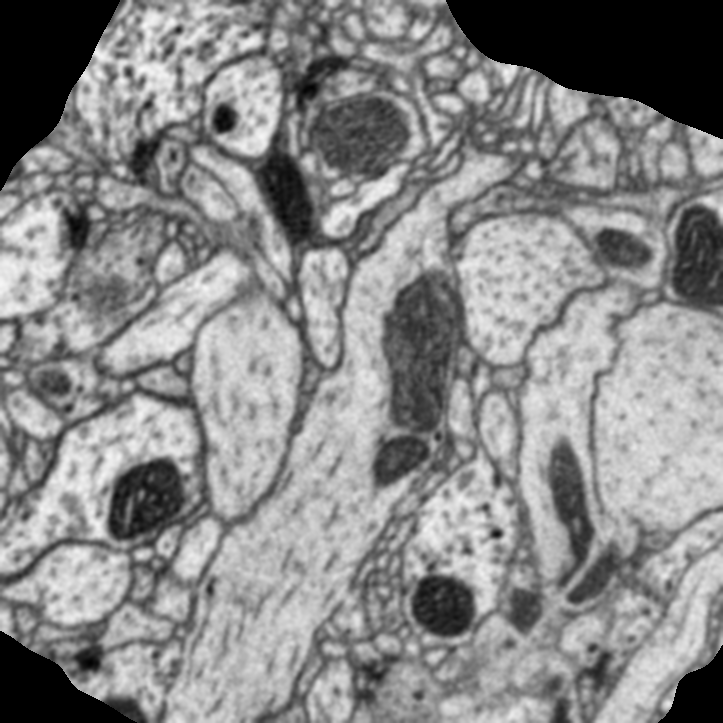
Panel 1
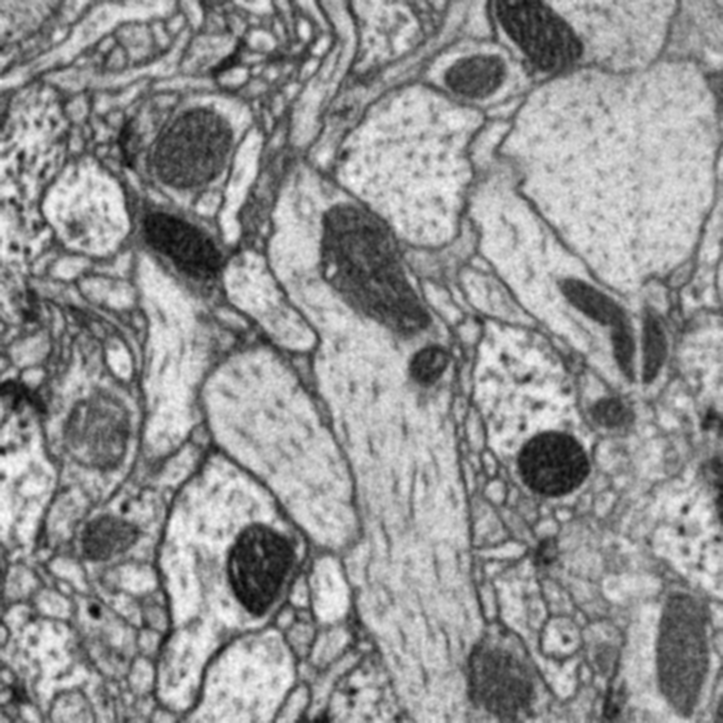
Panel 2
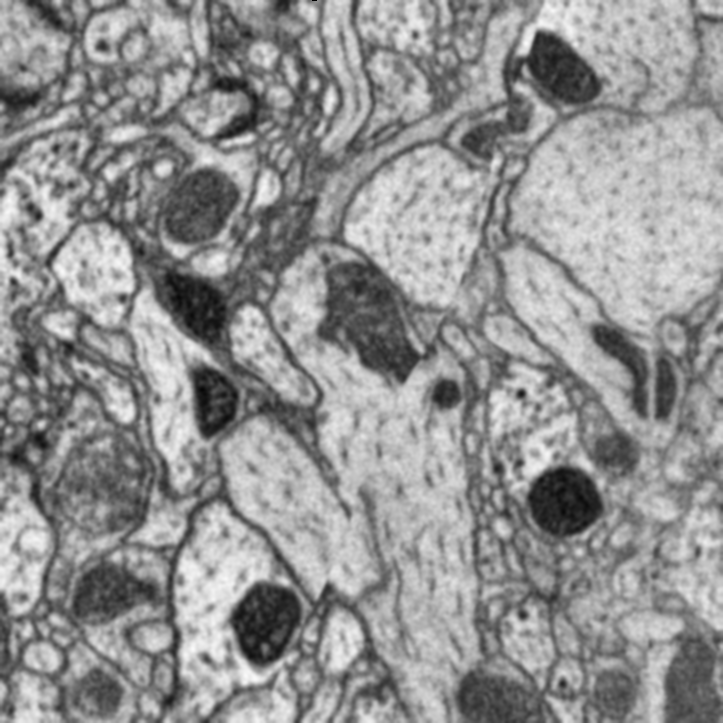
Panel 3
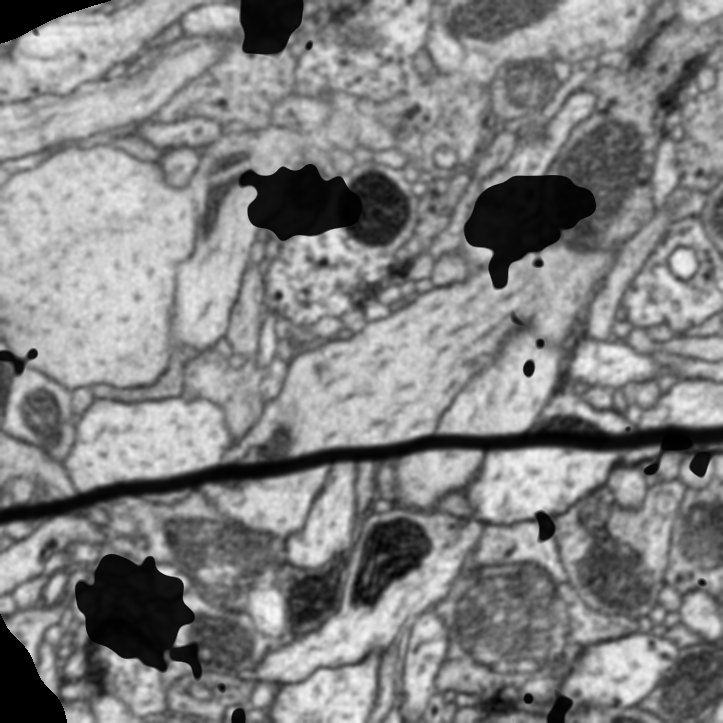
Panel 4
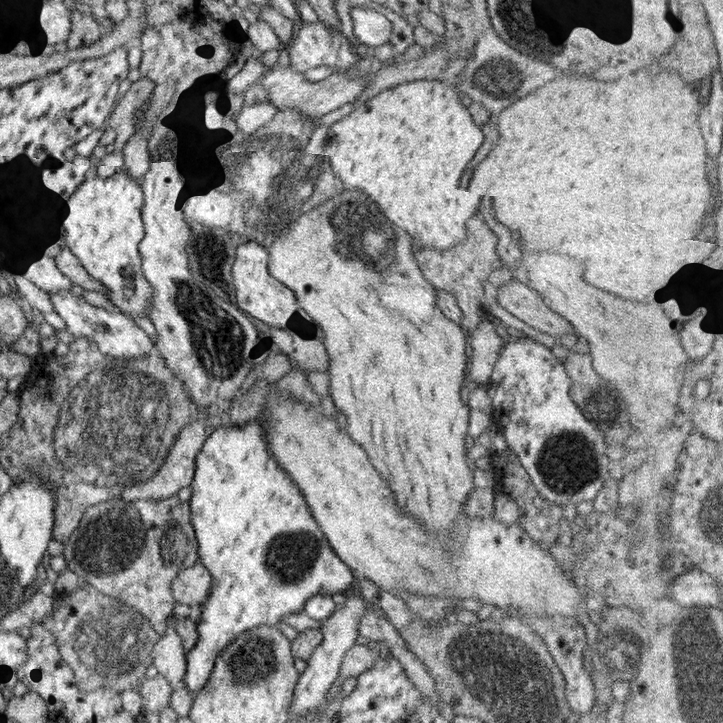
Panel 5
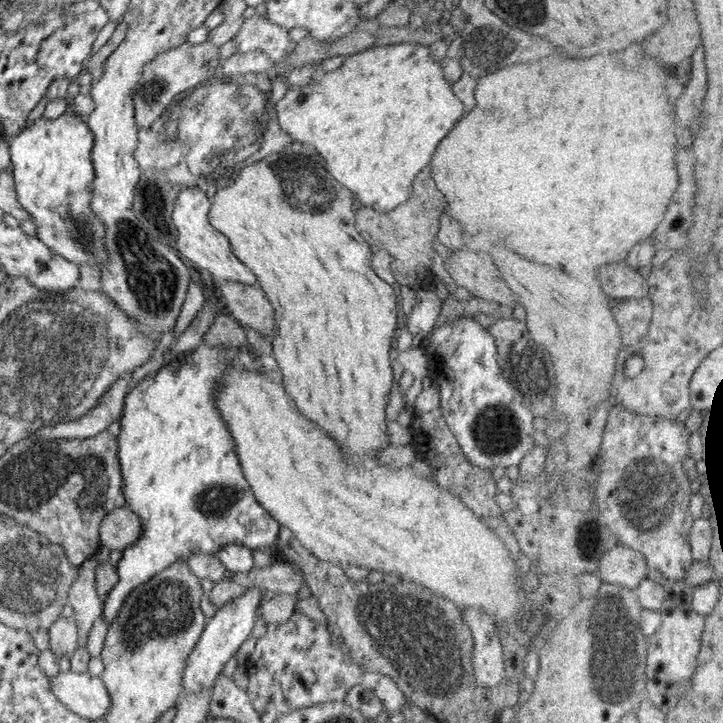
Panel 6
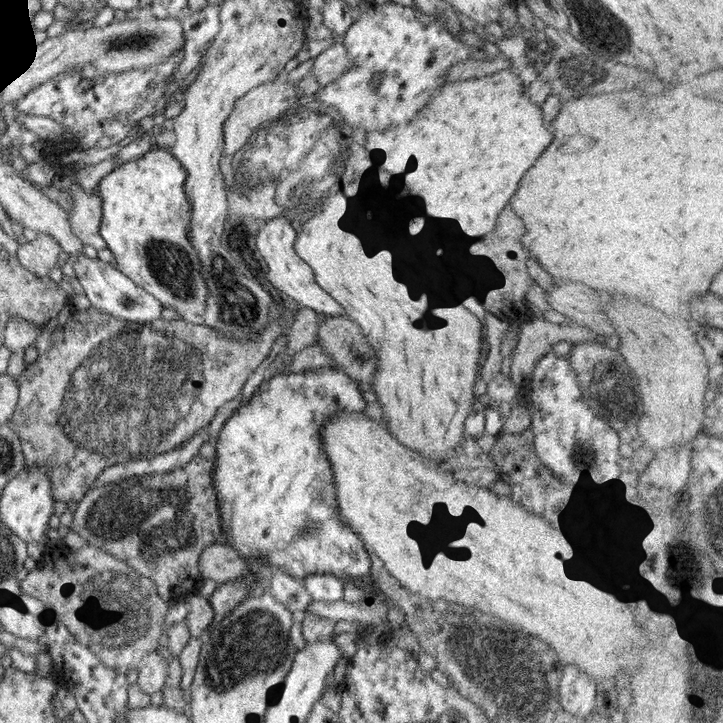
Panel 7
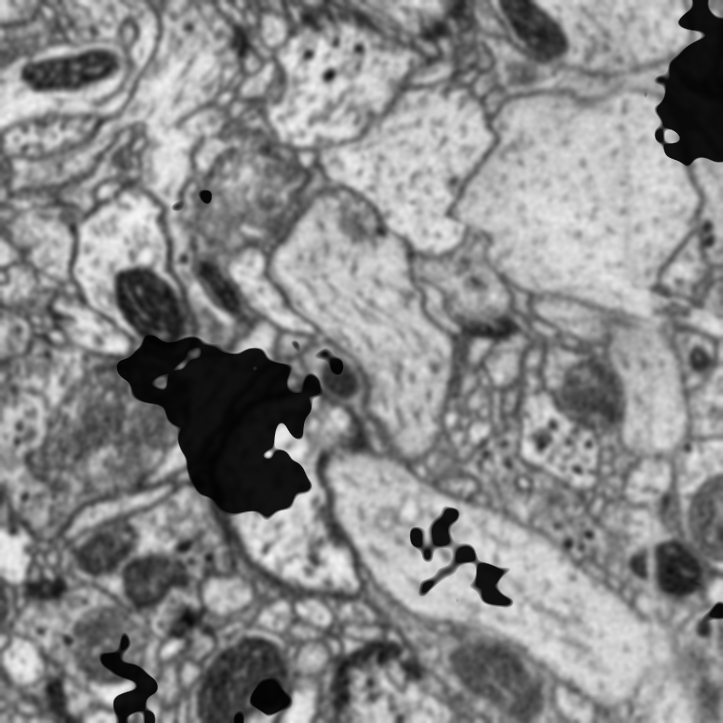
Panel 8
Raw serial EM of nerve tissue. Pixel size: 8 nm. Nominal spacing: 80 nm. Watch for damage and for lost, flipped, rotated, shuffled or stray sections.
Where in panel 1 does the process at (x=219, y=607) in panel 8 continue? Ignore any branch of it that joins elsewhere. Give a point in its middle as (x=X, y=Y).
(x=30, y=414)

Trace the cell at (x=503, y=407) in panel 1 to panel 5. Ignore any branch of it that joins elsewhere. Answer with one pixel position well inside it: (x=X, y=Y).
(x=520, y=299)

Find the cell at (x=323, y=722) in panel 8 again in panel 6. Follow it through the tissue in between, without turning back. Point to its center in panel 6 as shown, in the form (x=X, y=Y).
(x=229, y=701)

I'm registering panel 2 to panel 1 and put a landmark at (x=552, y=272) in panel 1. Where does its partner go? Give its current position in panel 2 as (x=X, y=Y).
(x=427, y=136)

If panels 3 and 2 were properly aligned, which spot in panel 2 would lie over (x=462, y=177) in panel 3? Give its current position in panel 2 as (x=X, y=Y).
(x=453, y=115)

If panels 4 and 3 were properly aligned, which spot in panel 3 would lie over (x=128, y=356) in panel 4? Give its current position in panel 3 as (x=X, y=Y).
(x=534, y=219)

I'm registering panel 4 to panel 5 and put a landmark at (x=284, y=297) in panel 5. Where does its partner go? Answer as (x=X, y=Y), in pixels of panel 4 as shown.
(x=325, y=504)

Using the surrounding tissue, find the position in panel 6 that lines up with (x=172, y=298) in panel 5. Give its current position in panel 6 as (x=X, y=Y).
(x=111, y=238)

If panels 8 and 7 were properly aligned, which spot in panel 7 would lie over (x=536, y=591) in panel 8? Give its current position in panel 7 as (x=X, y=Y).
(x=545, y=581)

